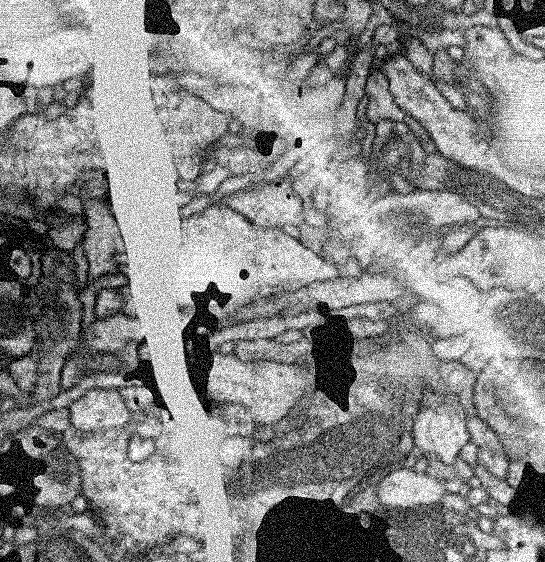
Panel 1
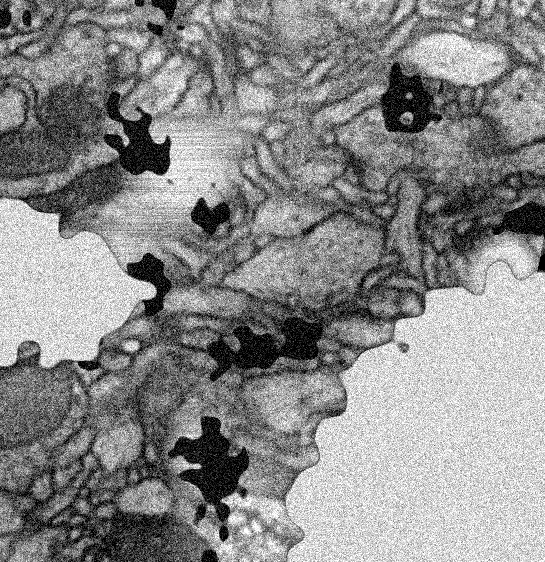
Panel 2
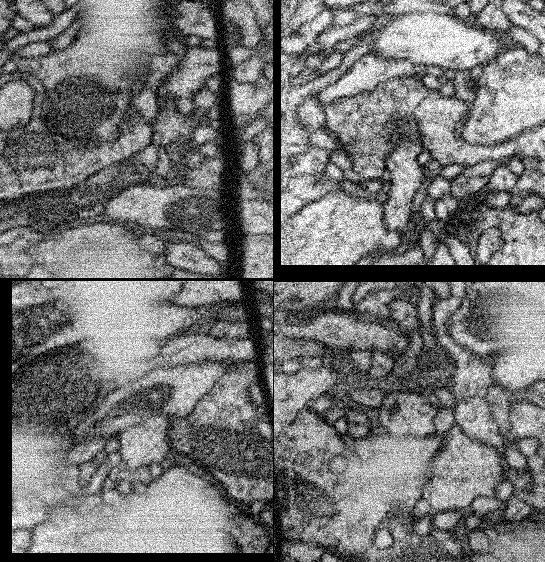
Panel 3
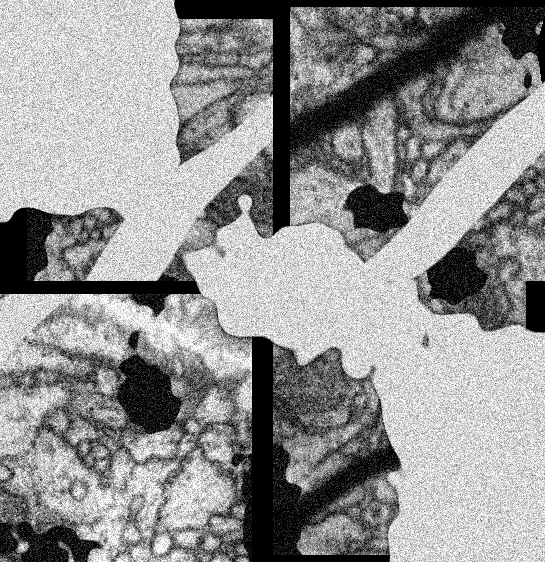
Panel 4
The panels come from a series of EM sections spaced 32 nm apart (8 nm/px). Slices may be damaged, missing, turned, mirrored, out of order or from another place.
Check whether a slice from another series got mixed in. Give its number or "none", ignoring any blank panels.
none

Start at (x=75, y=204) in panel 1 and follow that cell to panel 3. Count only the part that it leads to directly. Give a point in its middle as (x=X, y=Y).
(x=440, y=187)

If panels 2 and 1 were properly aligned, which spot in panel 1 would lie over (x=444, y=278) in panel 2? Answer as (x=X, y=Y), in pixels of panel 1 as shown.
(x=67, y=277)

